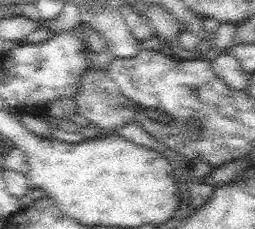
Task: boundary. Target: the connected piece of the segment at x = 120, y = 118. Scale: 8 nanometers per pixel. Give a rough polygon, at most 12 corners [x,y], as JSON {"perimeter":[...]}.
{"perimeter":[[87,68],[73,100],[107,132],[133,122],[138,107],[109,68]]}

